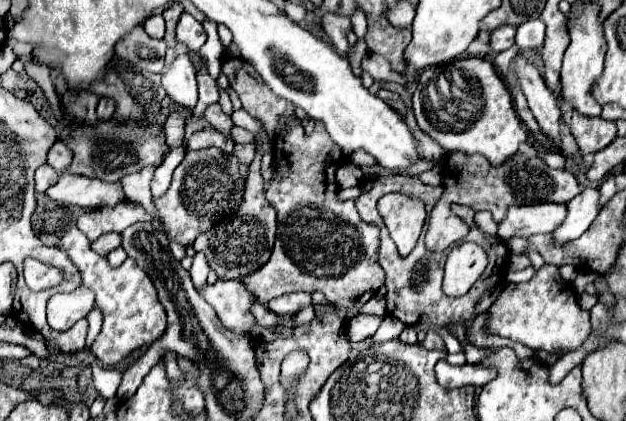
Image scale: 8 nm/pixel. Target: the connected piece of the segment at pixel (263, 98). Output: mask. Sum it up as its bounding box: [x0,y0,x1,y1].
[222,57,294,135]

